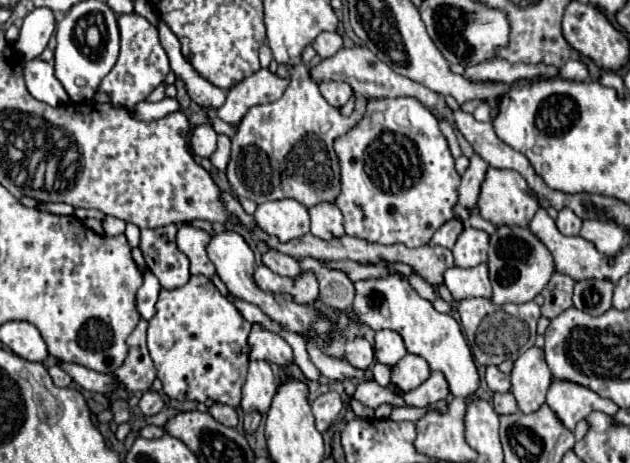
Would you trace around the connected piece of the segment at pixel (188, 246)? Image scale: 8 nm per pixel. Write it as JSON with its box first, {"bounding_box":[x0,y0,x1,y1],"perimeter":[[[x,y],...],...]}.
{"bounding_box":[176,224,216,278],"perimeter":[[[180,224],[178,234],[176,234],[176,244],[188,256],[192,274],[204,274],[206,278],[212,278],[216,274],[216,270],[214,270],[214,264],[210,262],[210,258],[206,258],[208,238],[212,238],[212,234],[200,230],[200,228],[194,228],[190,224]]]}

